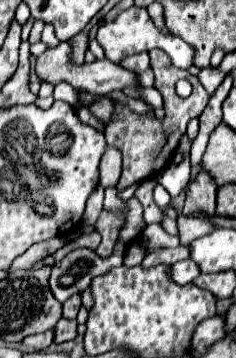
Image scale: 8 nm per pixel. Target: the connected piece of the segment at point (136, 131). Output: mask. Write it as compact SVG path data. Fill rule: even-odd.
M151 50L149 56L151 56L151 68L155 72L155 88L163 94L163 100L165 100L165 120L159 122L157 118L139 116L139 114L133 114L127 106L117 104L115 118L105 128L105 140L109 146L117 148L123 154L123 174L121 174L121 180L117 184L119 192L131 184L143 180L143 178L149 178L149 176L155 176L157 172L161 172L171 162L173 152L175 152L179 138L185 132L189 120L201 116L203 108L209 102L209 94L201 86L197 76L189 74L187 70L177 70L163 50ZM181 78L187 78L193 84L193 92L189 98L179 98L175 92L175 84Z

